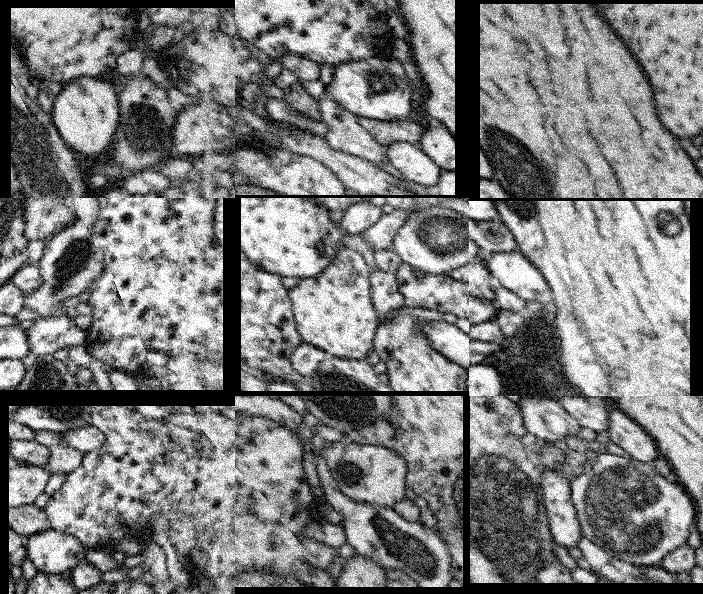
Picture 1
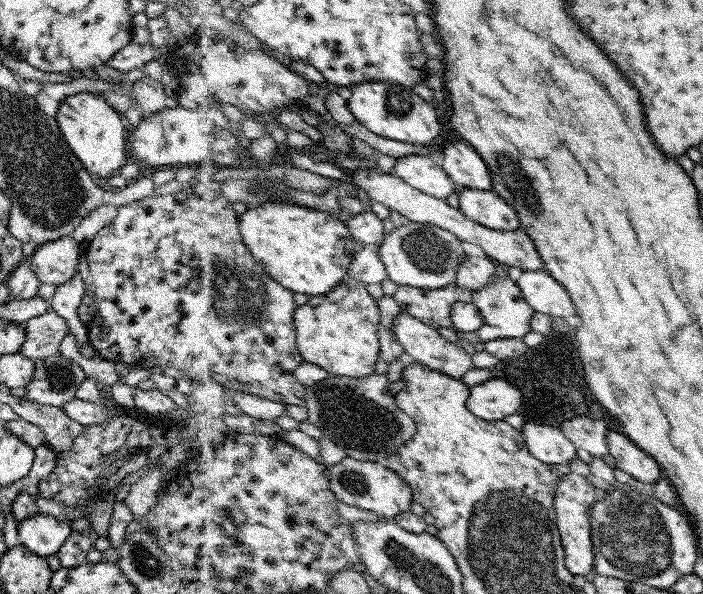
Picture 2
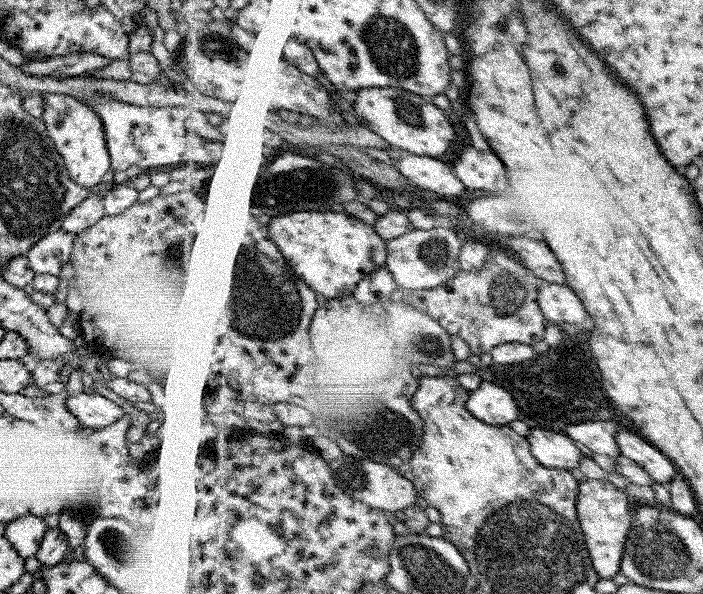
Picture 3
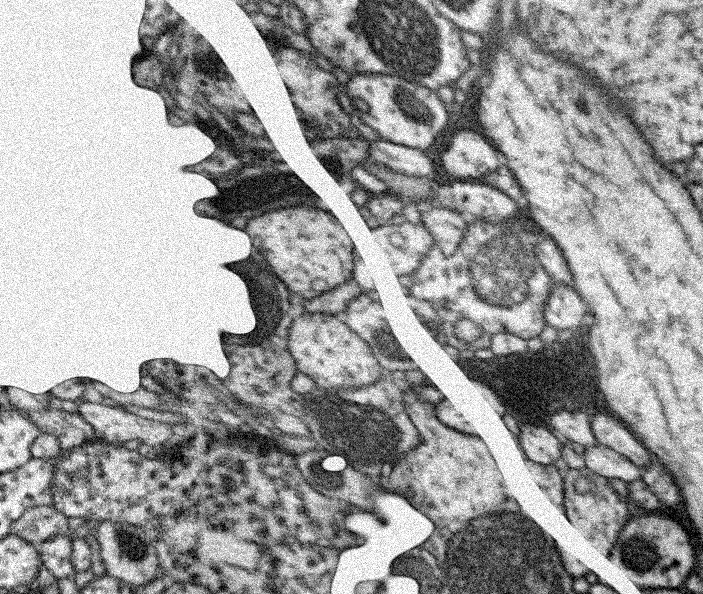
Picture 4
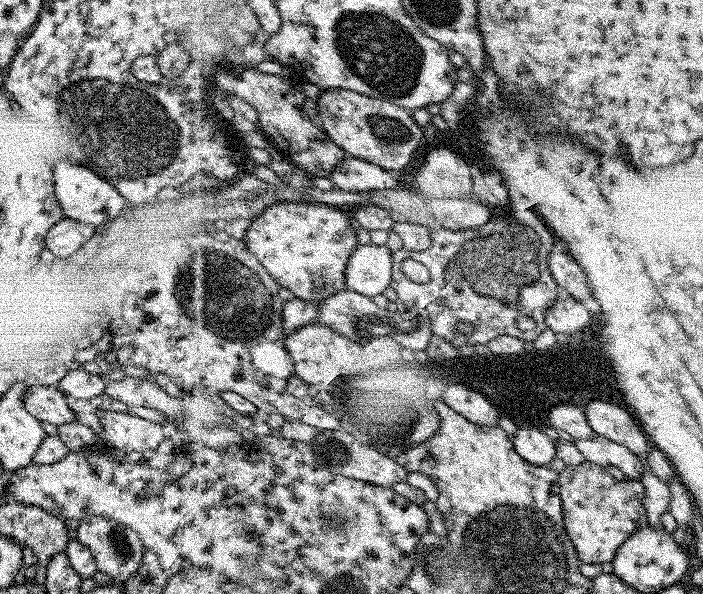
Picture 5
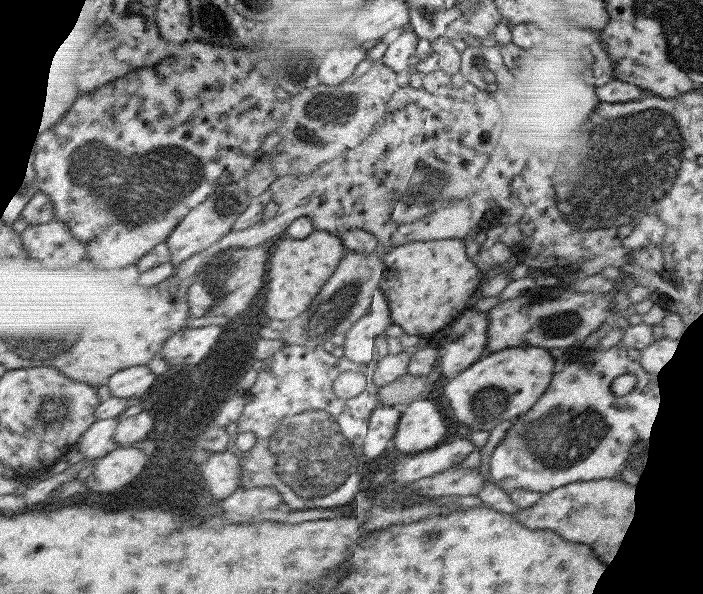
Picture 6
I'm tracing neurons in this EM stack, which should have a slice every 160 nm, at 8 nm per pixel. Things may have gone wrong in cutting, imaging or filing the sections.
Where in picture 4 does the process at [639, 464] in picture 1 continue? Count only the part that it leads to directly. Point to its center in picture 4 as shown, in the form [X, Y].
[654, 551]

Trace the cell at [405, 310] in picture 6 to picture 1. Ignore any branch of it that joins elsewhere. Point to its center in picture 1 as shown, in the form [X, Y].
[285, 233]

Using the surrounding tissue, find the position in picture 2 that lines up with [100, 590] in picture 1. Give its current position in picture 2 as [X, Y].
[82, 568]

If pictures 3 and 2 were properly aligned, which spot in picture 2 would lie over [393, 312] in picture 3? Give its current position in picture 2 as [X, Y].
[379, 309]

